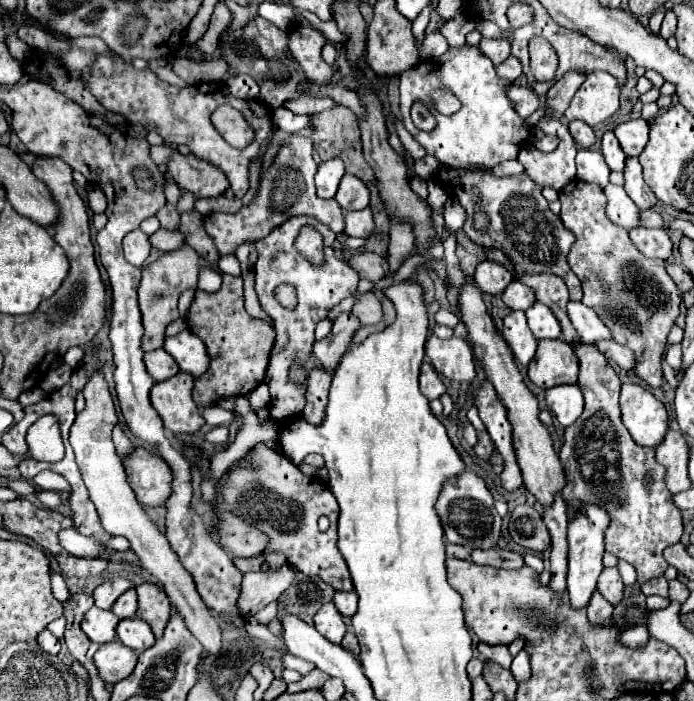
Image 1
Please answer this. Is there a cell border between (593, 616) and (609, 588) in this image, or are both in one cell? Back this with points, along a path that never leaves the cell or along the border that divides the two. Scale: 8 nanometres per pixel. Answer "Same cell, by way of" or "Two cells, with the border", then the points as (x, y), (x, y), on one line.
Two cells, with the border (597, 591), (610, 604), (612, 604), (612, 606), (615, 606)

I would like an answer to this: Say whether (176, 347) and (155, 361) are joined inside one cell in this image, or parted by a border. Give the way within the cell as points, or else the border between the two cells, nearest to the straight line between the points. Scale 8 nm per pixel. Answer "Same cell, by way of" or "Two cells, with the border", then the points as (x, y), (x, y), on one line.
Two cells, with the border (163, 348), (176, 361), (176, 364), (178, 364), (178, 366), (180, 367), (180, 371)

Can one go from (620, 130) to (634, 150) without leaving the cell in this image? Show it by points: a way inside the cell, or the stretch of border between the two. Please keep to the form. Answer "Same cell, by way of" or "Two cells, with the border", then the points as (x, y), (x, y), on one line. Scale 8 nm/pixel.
Same cell, by way of (631, 151)

